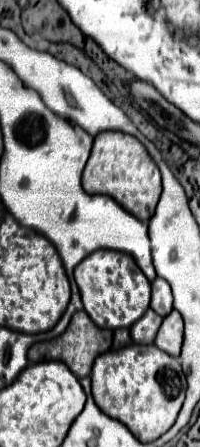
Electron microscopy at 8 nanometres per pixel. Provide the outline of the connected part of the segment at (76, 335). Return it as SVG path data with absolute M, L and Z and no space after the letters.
M76 311L68 329L54 341L42 345L40 361L58 359L80 377L90 375L94 359L112 345L112 331L104 331L88 317L86 311Z

